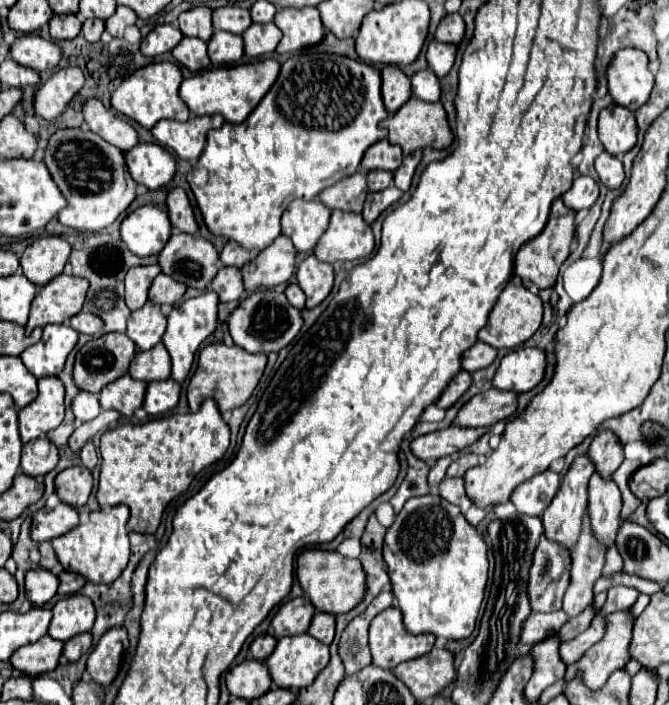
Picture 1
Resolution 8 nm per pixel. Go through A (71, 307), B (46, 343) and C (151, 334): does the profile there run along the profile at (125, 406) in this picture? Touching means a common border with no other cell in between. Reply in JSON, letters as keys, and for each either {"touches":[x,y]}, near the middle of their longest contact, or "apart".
{"A":"apart","B":"apart","C":"apart"}

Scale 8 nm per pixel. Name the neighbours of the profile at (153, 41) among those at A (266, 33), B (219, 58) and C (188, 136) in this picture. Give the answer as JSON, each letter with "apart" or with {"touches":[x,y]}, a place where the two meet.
{"A":"apart","B":"apart","C":"apart"}

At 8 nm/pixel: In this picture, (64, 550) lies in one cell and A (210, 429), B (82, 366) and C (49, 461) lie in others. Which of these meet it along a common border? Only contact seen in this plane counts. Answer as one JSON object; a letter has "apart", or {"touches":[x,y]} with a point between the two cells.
{"A":{"touches":[128,509]},"B":"apart","C":"apart"}

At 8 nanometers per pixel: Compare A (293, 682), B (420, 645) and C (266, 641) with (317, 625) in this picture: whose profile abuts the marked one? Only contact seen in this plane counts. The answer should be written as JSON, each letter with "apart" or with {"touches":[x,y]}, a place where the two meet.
{"A":{"touches":[317,639]},"B":"apart","C":"apart"}

